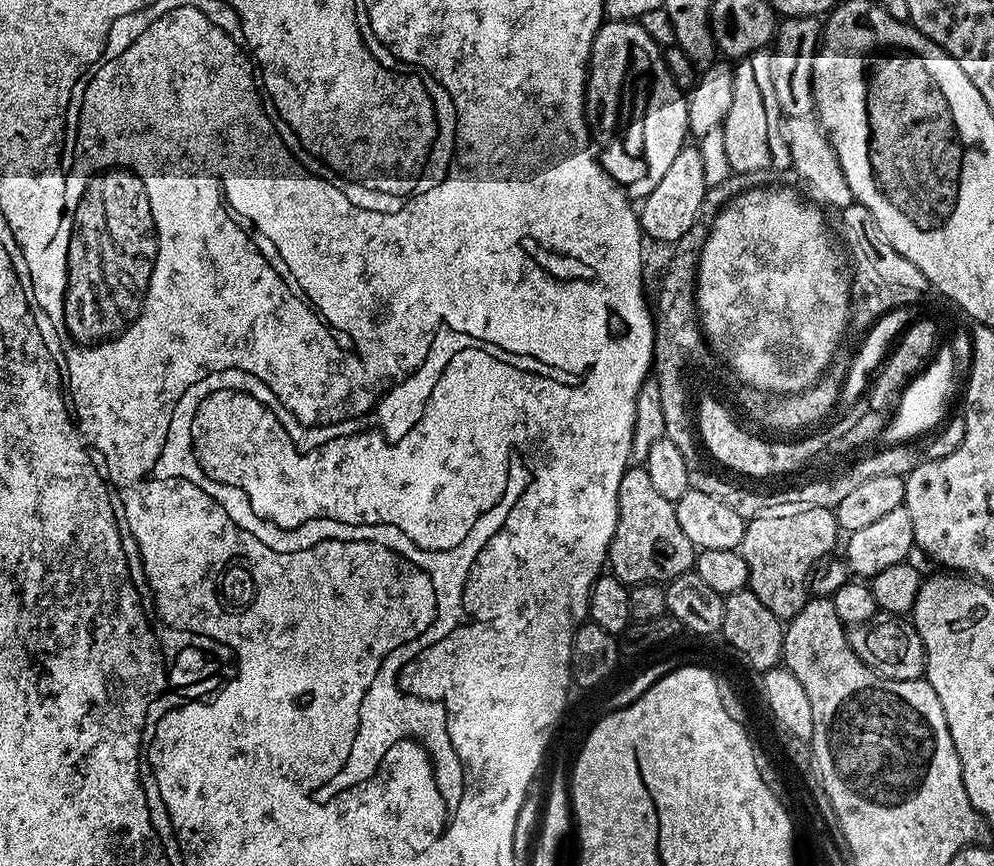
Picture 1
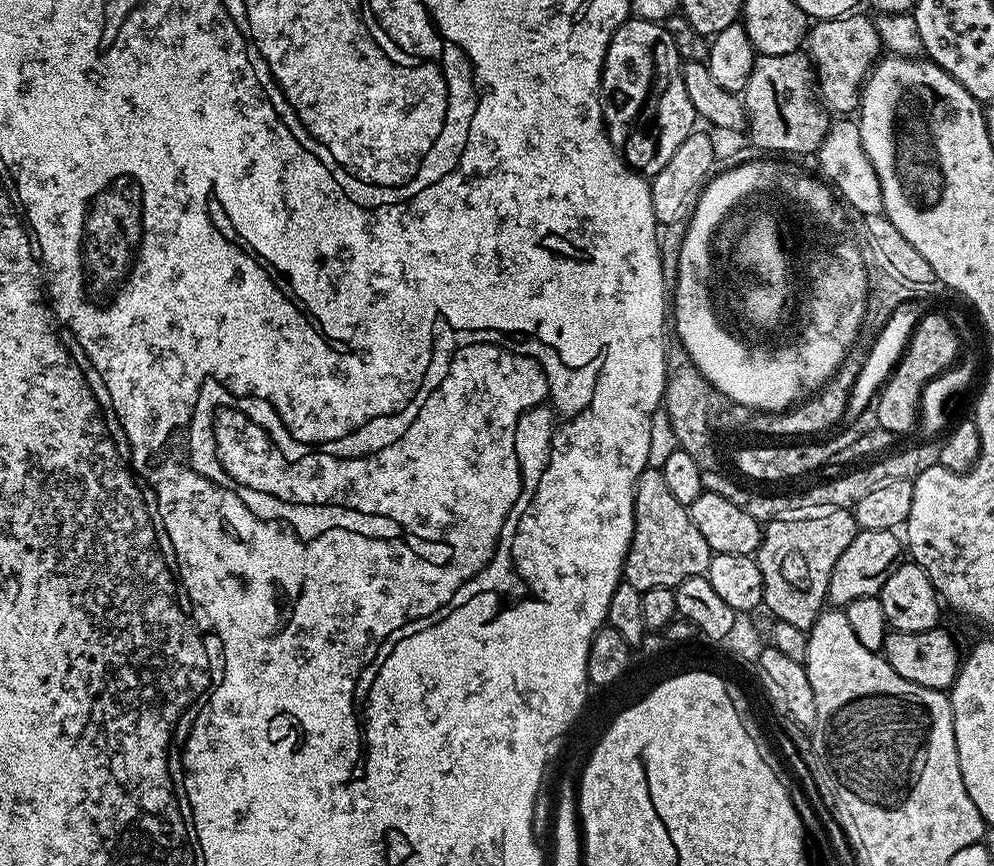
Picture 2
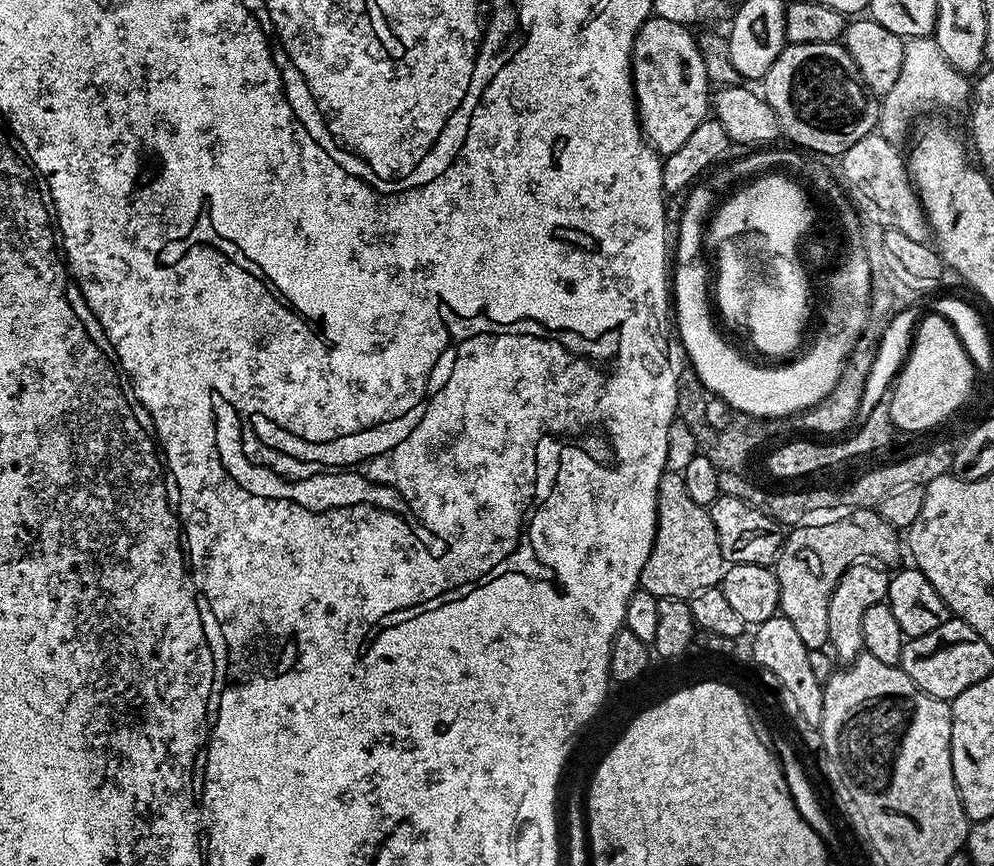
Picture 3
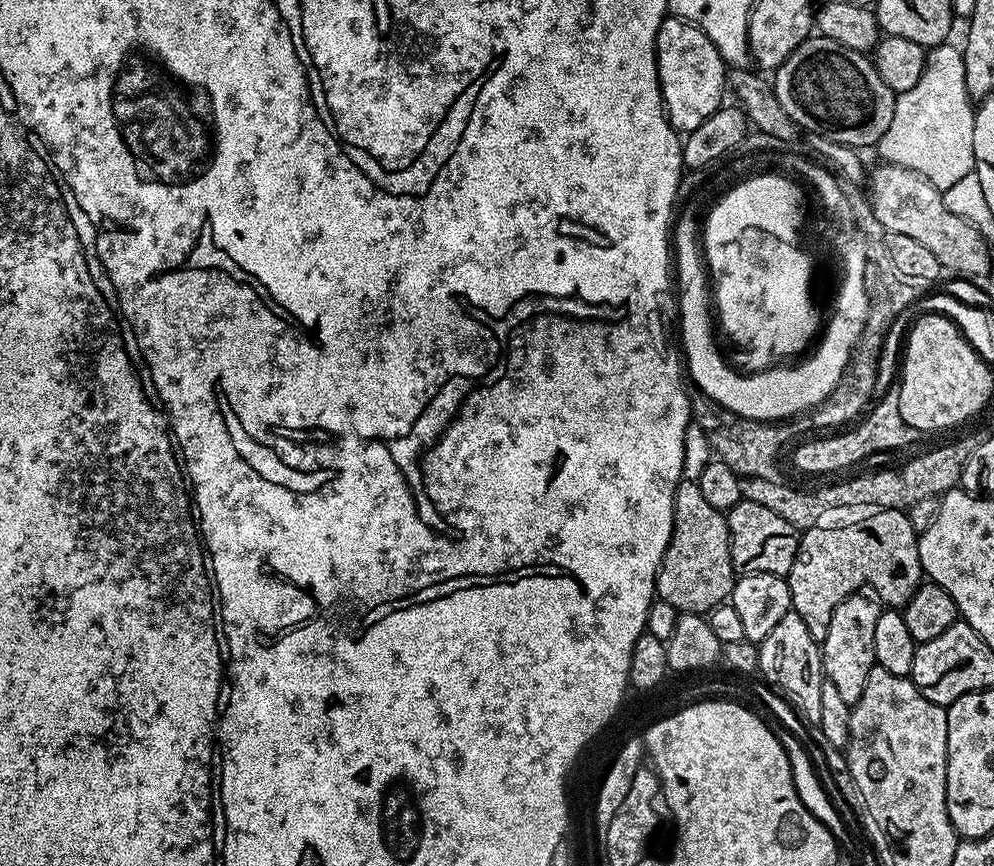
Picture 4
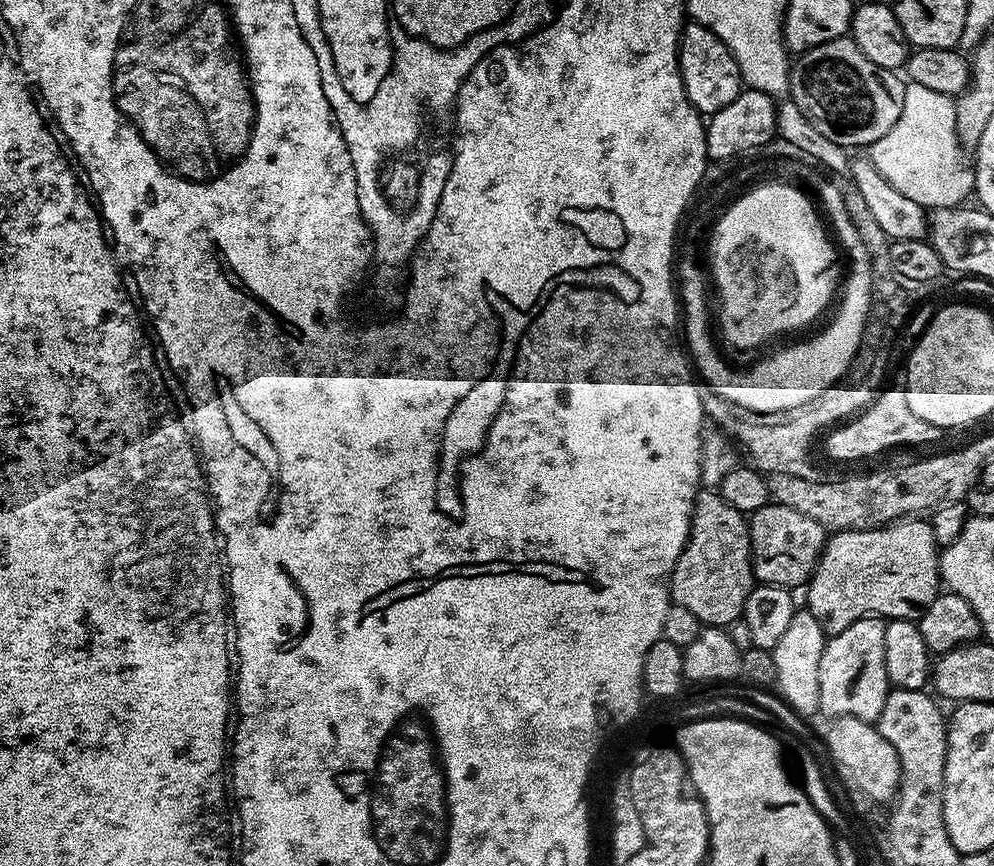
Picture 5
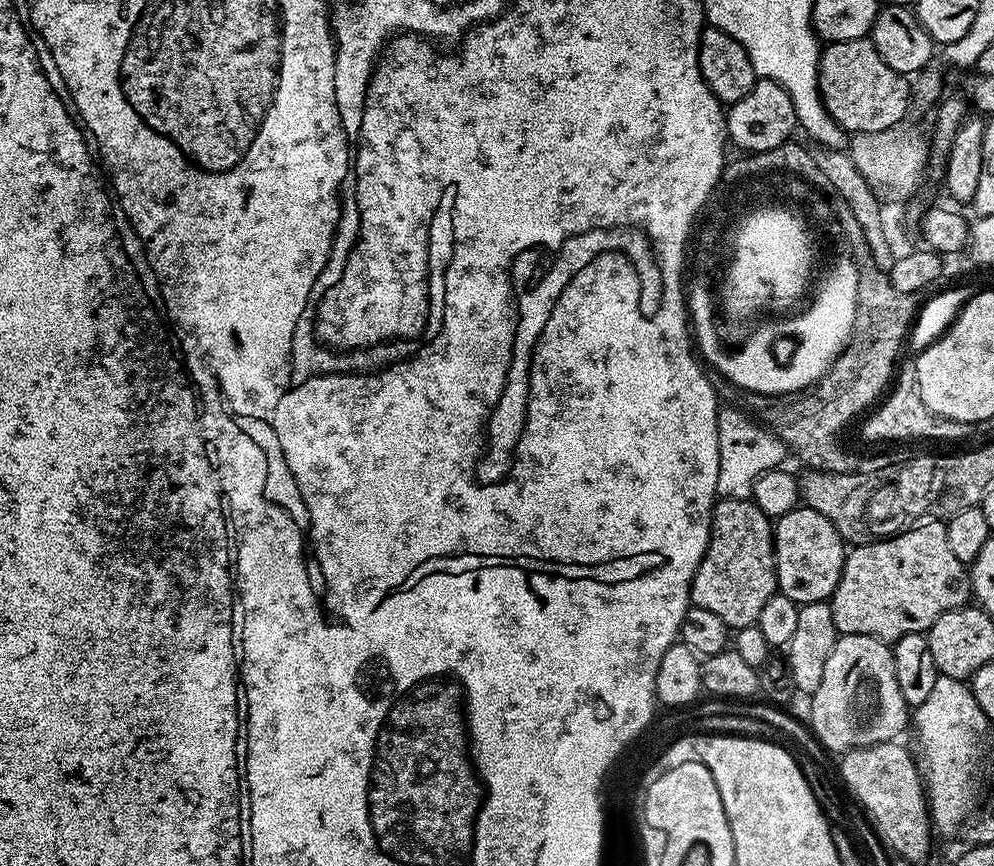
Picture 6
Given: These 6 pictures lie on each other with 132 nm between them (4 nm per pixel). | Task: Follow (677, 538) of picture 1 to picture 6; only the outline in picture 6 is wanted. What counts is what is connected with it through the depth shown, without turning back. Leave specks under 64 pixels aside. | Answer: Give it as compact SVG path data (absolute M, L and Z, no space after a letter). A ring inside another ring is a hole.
M751 498L746 500L717 499L716 507L712 509L712 529L708 539L708 549L692 579L691 603L702 610L714 610L714 614L718 614L718 618L722 618L722 622L726 622L729 629L732 630L755 624L758 614L762 614L762 606L766 606L766 602L770 602L770 598L777 595L778 592L776 587L776 559L774 558L774 546L772 545L773 527L773 521L762 510L758 510L758 506Z

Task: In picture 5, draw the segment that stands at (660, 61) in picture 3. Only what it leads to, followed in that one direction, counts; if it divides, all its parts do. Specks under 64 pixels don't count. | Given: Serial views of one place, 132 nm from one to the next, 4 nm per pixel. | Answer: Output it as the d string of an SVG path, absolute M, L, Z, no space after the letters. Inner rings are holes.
M695 22L685 23L680 30L680 73L686 90L686 98L701 114L711 114L730 106L742 91L742 77L738 62L728 47L706 26Z

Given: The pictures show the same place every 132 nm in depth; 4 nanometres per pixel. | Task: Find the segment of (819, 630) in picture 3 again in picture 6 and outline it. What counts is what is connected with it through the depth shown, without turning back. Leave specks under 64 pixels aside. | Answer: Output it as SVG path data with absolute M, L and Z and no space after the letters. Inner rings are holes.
M929 519L915 526L897 532L896 535L870 544L856 544L845 555L842 578L831 598L834 626L840 636L876 636L885 642L895 642L906 634L927 633L928 627L946 610L963 608L970 600L969 569L950 550L946 538L947 523L943 520Z

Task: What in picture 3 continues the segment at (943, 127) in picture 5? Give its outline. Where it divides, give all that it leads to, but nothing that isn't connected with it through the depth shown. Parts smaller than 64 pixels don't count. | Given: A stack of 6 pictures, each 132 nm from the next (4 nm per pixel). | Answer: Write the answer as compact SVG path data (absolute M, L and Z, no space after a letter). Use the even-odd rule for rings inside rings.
M914 36L904 41L902 54L902 70L898 73L898 82L879 101L880 123L879 135L887 140L900 142L908 132L912 119L919 112L928 112L931 108L960 108L969 103L970 80L965 73L954 70L950 62L946 62L946 54L938 50L932 36Z

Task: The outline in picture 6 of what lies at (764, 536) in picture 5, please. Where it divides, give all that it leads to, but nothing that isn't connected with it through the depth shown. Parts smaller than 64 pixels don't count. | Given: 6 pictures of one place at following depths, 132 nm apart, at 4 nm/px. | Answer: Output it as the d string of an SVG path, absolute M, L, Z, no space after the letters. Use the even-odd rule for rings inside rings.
M791 508L786 514L775 517L772 545L779 595L790 598L798 605L831 601L842 578L846 541L840 537L840 531L833 526L830 518L822 518L822 514L813 508Z

